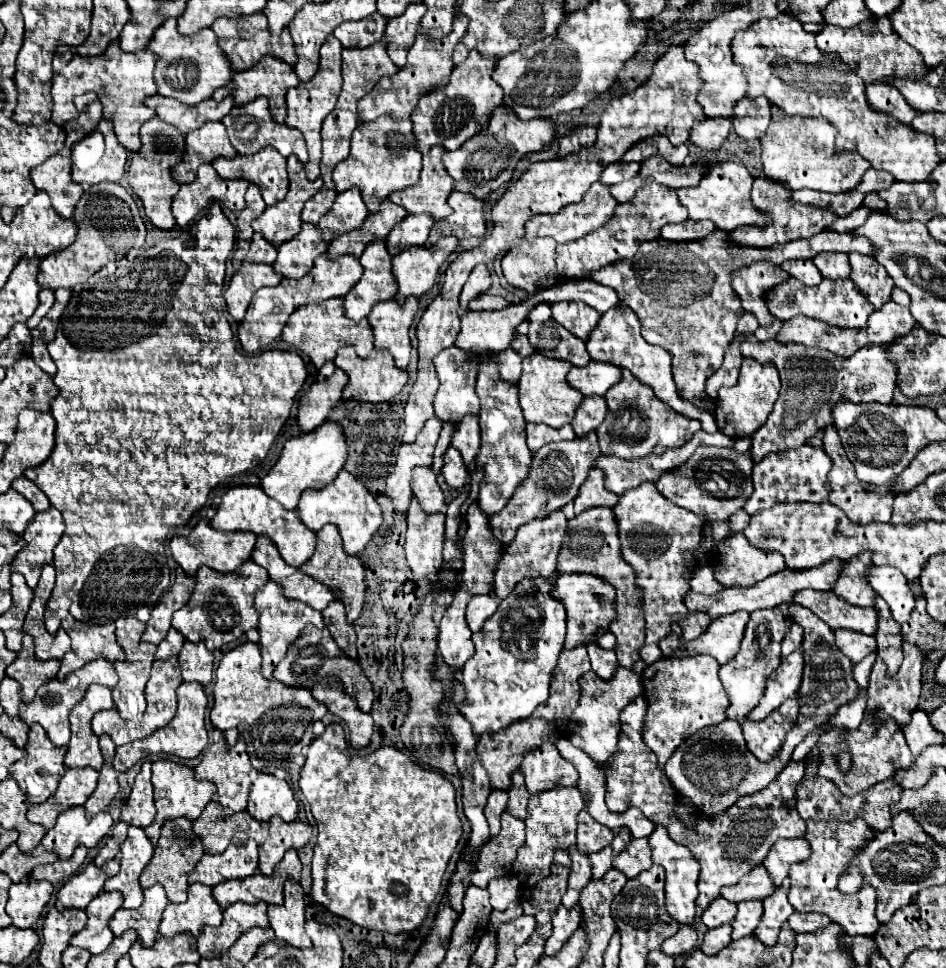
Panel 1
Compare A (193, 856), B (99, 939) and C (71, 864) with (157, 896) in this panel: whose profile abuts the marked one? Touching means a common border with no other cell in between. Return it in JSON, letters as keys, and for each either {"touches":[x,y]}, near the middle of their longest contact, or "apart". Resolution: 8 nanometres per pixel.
{"A":{"touches":[163,888]},"B":{"touches":[110,920]},"C":"apart"}

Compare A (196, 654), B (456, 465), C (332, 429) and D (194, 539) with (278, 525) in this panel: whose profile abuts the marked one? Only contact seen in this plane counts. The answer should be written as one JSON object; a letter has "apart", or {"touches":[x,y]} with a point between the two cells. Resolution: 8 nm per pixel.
{"A":"apart","B":"apart","C":{"touches":[275,499]},"D":{"touches":[231,530]}}

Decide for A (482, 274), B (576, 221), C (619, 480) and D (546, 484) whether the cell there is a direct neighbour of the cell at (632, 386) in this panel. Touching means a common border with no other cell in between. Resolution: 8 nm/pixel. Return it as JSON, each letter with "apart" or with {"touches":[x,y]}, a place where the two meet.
{"A":"apart","B":"apart","C":{"touches":[651,454]},"D":{"touches":[598,442]}}

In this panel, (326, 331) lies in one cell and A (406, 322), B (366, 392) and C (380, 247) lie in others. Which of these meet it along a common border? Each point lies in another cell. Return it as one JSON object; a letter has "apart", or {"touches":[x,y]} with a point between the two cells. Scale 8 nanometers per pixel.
{"A":{"touches":[372,331]},"B":{"touches":[354,349]},"C":{"touches":[348,316]}}

